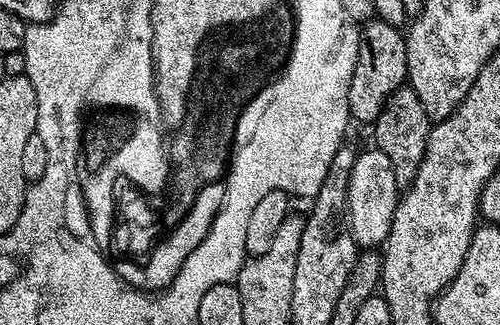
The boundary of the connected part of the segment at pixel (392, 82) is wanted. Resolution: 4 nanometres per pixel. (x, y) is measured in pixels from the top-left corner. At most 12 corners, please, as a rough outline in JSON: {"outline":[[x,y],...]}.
{"outline":[[373,19],[348,87],[355,122],[374,122],[407,84],[402,29]]}

